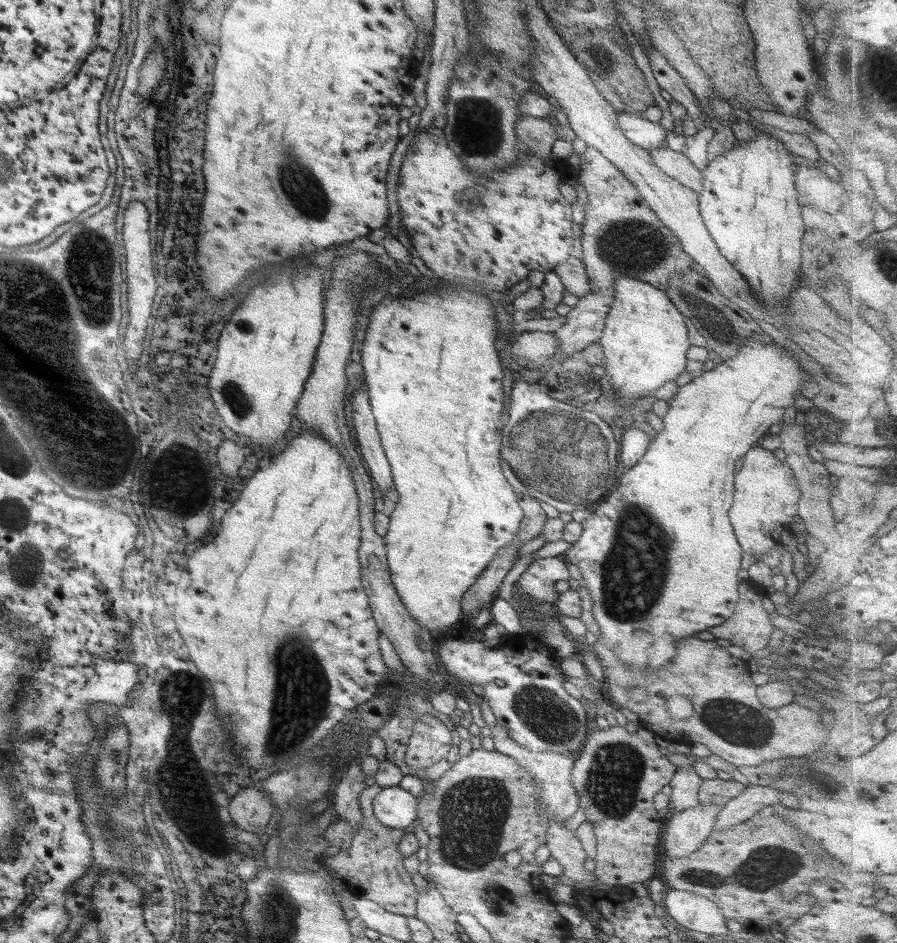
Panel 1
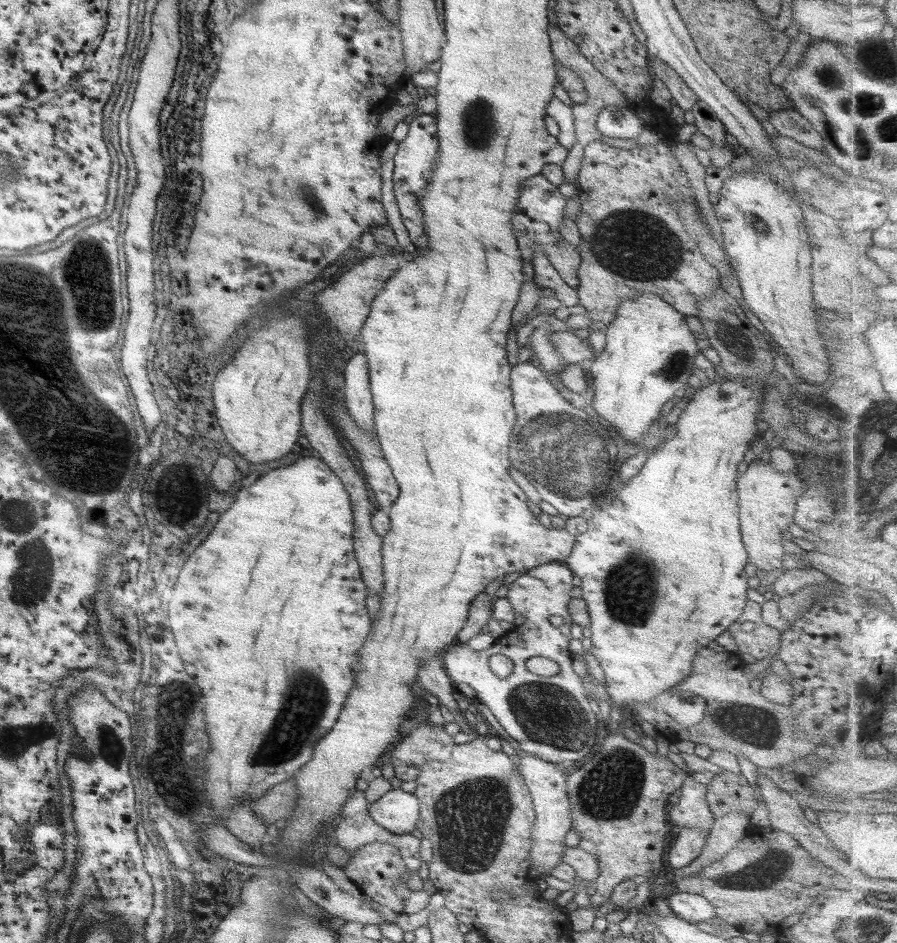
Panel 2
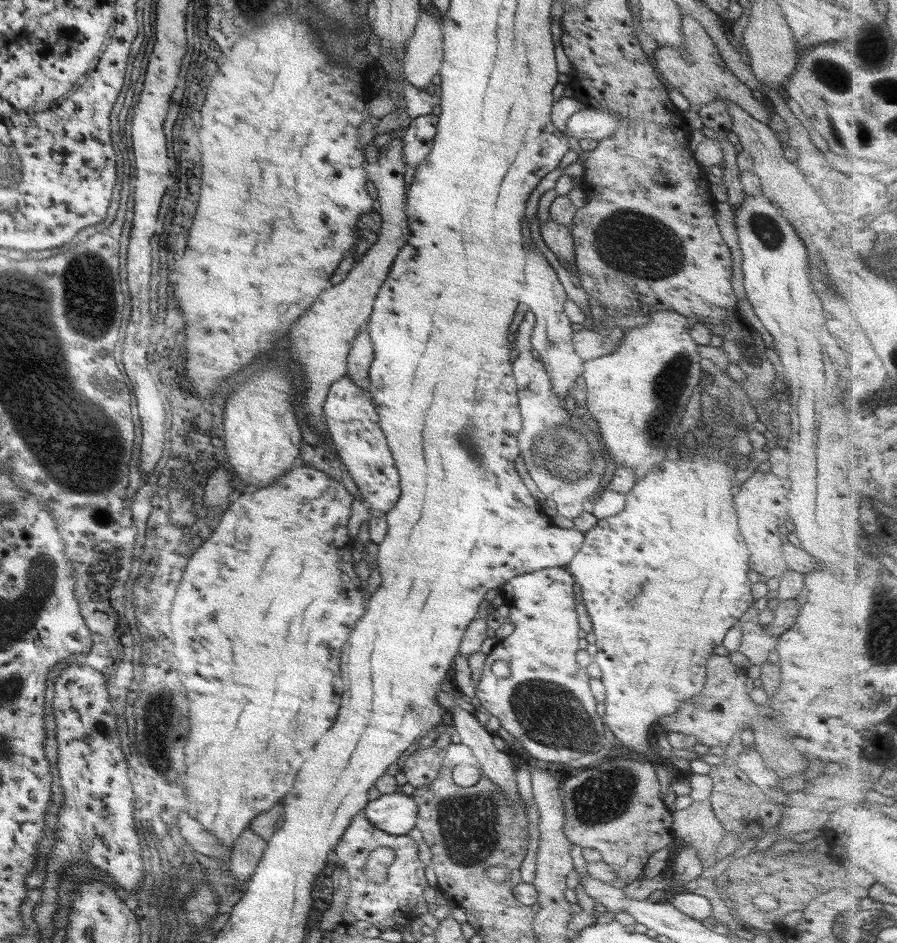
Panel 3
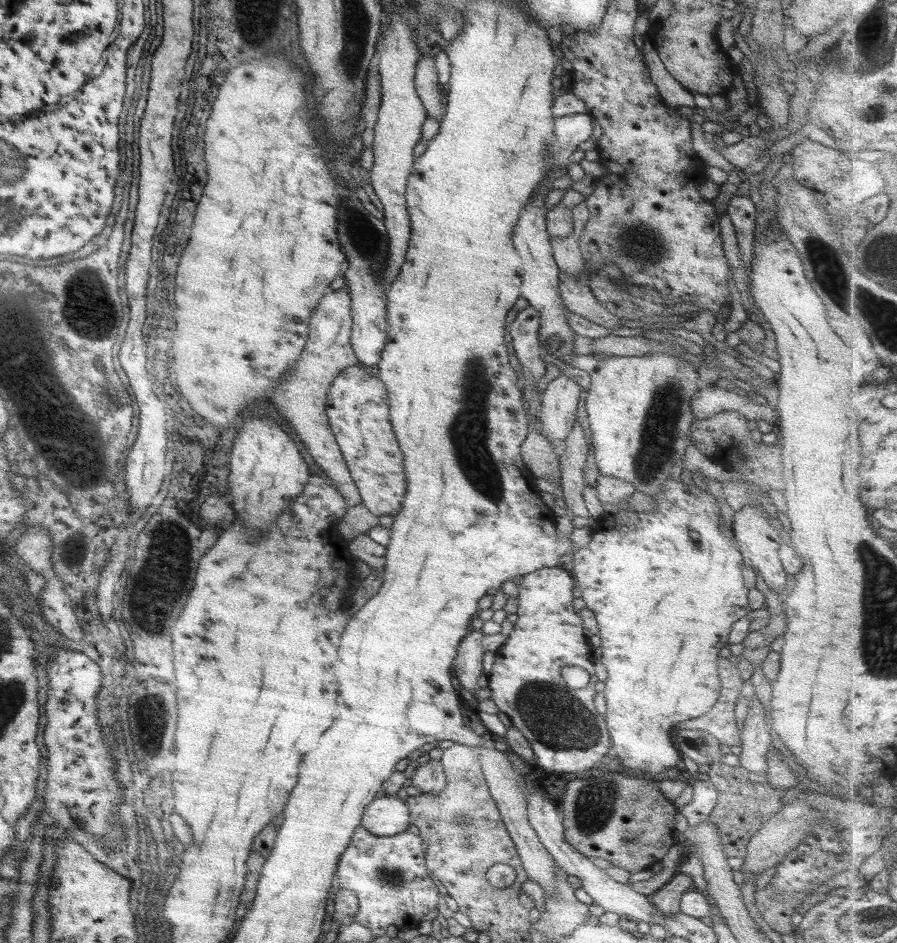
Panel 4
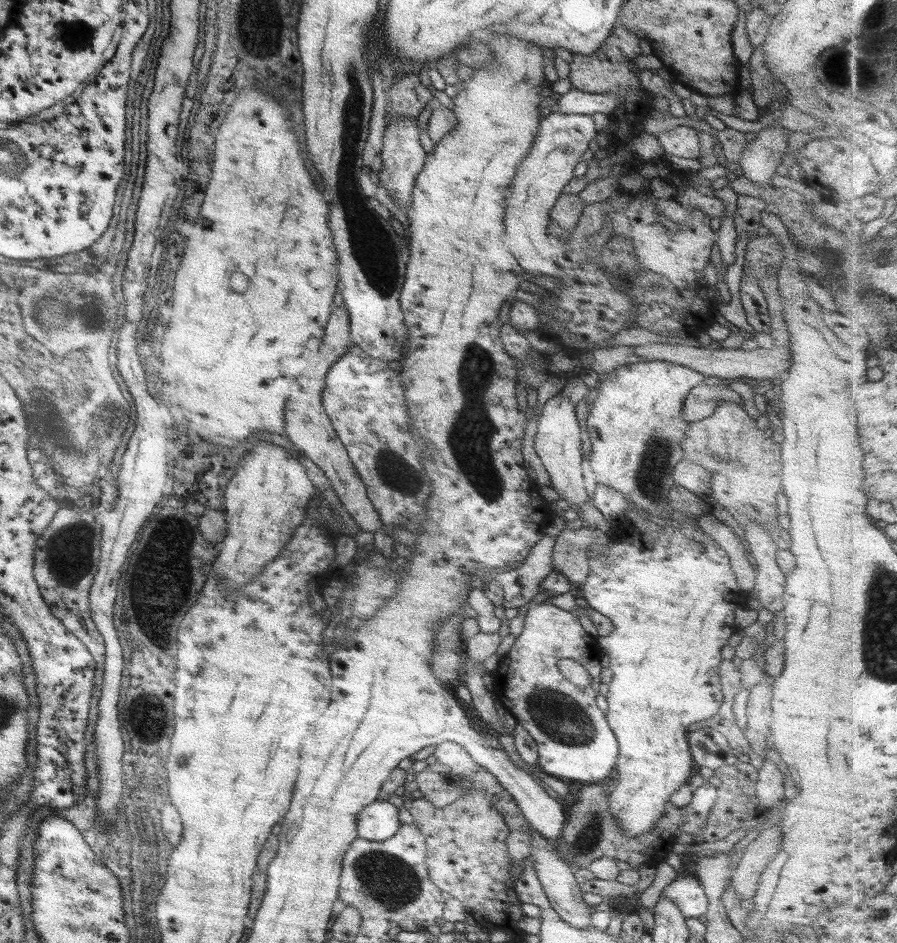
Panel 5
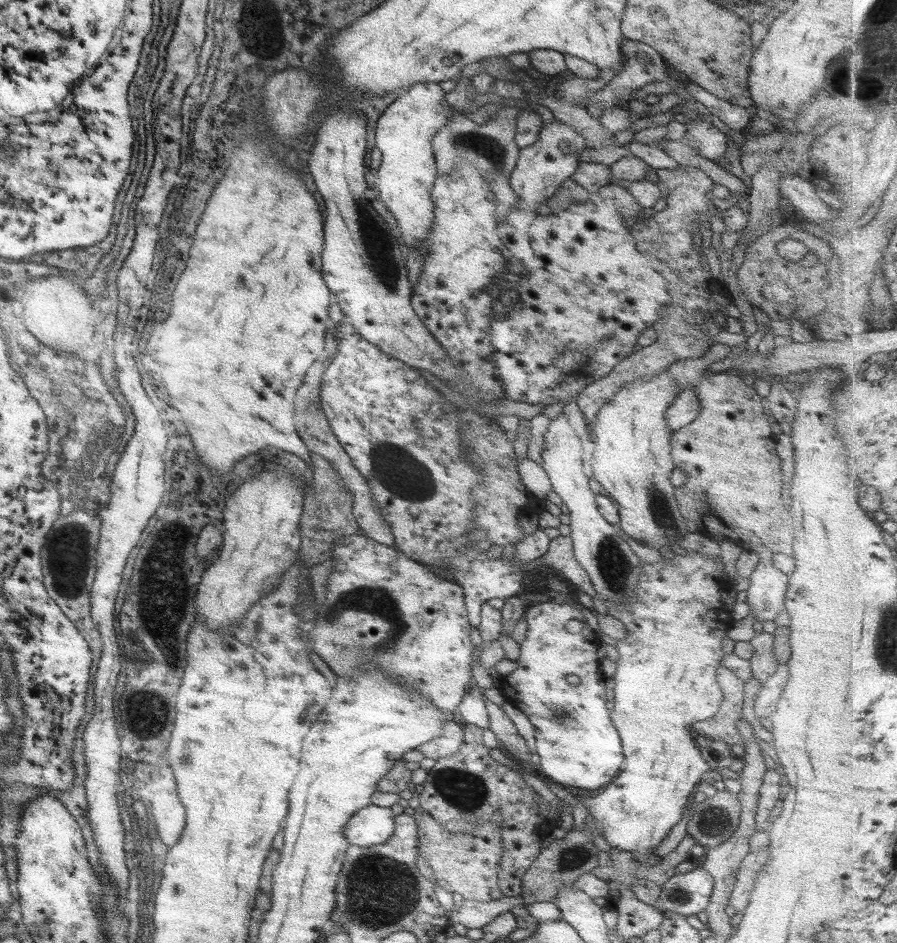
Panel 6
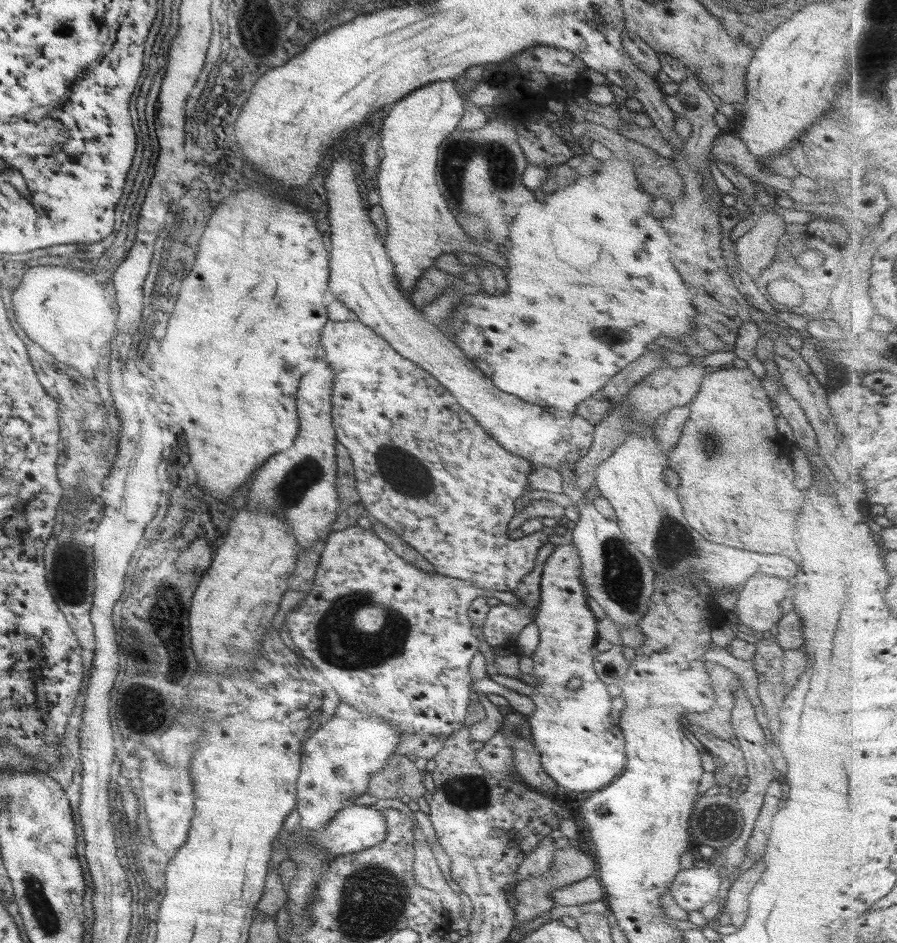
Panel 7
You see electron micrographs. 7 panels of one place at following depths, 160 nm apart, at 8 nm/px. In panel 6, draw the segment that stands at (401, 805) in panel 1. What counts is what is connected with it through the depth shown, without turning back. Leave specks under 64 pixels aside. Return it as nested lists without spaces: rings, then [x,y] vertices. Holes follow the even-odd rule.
[[[369,804],[349,817],[343,827],[343,836],[348,845],[367,848],[385,842],[393,829],[391,809]]]

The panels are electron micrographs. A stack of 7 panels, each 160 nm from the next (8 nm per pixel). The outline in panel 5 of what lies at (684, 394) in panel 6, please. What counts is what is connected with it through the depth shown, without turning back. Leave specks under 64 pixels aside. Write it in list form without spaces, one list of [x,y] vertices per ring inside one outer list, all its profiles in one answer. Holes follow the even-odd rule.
[[[701,382],[689,390],[685,396],[682,403],[683,408],[681,408],[682,419],[690,423],[705,418],[713,413],[717,404],[723,404],[723,402],[735,402],[735,404],[743,405],[741,398],[727,387],[719,387],[716,383],[708,386]]]

